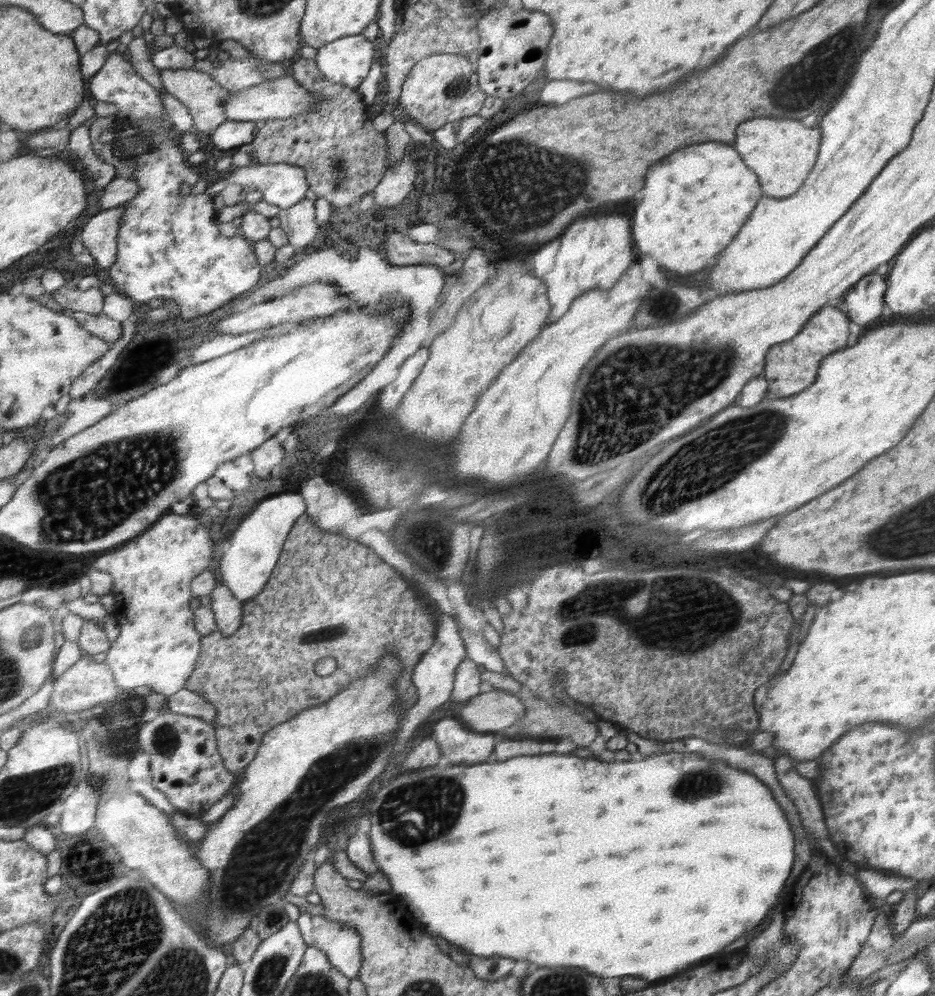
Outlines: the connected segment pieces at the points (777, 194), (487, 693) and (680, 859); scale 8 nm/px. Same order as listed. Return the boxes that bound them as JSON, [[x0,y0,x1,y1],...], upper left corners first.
[[736,118,820,198],[461,689,526,732],[369,752,792,980]]

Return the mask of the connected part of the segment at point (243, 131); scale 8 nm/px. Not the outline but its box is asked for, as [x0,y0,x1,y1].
[212,119,256,150]

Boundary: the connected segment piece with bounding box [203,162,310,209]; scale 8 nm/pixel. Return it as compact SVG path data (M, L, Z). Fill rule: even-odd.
M251 162L247 166L232 169L226 179L222 179L222 181L208 187L208 190L203 193L215 197L229 184L239 184L244 191L254 189L261 190L263 200L266 203L275 204L281 209L294 207L295 204L304 200L304 194L306 194L306 190L310 188L306 170L298 165L288 163L260 164L258 162Z

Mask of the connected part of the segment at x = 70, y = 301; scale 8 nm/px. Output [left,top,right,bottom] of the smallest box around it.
[53,284,107,316]

